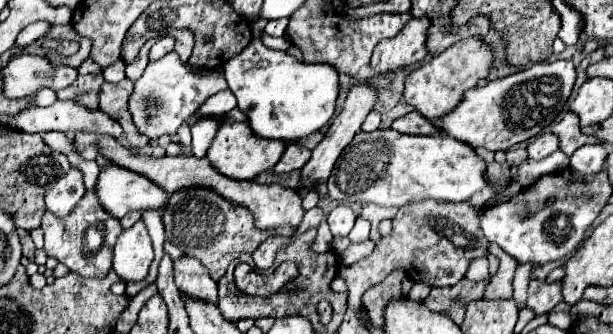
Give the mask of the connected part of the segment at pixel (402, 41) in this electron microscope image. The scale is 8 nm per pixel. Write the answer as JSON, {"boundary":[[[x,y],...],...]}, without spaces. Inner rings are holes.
{"boundary":[[[427,16],[411,18],[397,36],[381,40],[375,46],[371,58],[371,68],[375,70],[375,74],[387,74],[397,66],[421,62],[429,54],[427,52],[429,26],[431,20]]]}

